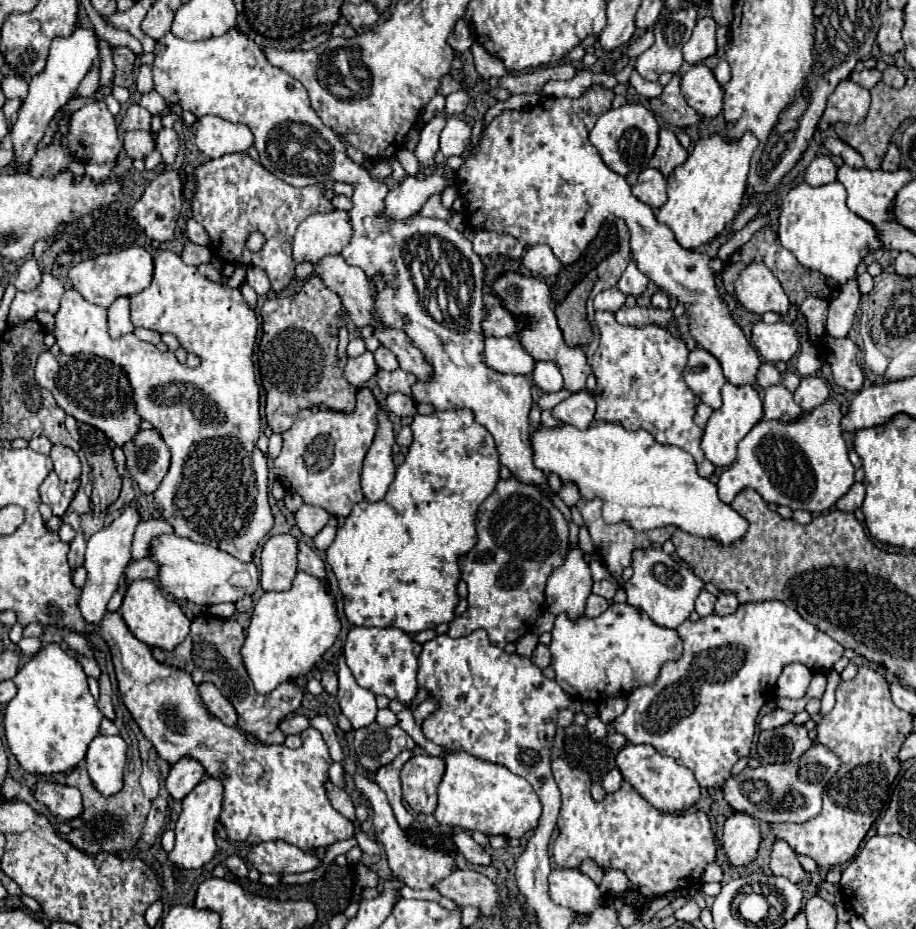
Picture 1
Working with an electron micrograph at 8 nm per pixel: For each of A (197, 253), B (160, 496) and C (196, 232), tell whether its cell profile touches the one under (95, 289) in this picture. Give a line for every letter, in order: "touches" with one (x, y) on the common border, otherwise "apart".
A: apart
B: touches (87, 299)
C: apart

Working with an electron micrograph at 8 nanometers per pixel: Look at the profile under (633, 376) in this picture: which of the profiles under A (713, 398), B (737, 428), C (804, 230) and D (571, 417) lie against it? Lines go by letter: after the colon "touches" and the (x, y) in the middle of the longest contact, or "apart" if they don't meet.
A: touches (685, 382)
B: touches (704, 455)
C: apart
D: touches (595, 407)

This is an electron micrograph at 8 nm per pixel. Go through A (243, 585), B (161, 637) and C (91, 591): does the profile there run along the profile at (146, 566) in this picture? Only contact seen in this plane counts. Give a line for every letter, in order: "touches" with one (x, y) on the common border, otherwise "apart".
A: touches (155, 563)
B: touches (139, 579)
C: touches (125, 567)

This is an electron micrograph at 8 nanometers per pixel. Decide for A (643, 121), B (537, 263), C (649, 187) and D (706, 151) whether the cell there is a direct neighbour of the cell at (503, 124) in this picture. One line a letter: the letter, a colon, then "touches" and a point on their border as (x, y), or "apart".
A: touches (597, 149)
B: touches (549, 247)
C: touches (641, 200)
D: touches (673, 233)

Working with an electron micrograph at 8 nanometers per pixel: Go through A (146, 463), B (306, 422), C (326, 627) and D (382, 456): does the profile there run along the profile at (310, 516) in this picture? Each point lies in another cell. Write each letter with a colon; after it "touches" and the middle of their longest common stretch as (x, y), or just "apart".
A: apart
B: touches (319, 507)
C: apart
D: apart

